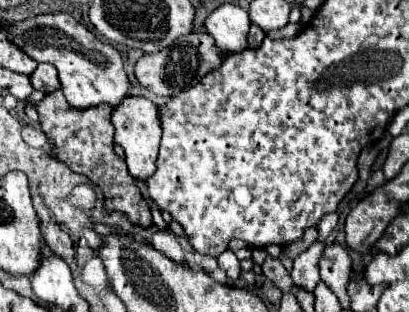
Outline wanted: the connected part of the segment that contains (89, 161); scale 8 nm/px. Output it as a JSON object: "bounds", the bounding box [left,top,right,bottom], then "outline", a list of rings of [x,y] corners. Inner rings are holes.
{"bounds":[38,91,152,227],"outline":[[[52,91],[48,93],[40,103],[38,103],[38,115],[40,115],[40,127],[50,137],[52,151],[50,157],[56,161],[62,161],[68,165],[72,173],[86,175],[94,185],[102,189],[104,195],[104,209],[106,211],[118,211],[128,217],[130,223],[138,227],[150,227],[152,225],[152,211],[142,193],[138,191],[134,179],[128,175],[126,163],[116,157],[114,153],[114,125],[110,121],[112,117],[112,107],[110,105],[98,105],[92,109],[72,109],[68,101],[64,99],[62,91]]]}

